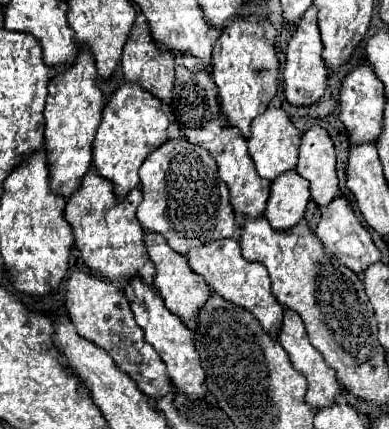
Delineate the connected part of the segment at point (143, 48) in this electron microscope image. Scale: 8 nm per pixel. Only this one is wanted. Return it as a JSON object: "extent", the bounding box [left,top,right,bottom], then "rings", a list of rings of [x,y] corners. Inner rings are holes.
{"extent":[121,22,177,104],"rings":[[[147,22],[135,24],[131,34],[129,34],[129,40],[123,48],[123,58],[121,58],[123,78],[127,82],[139,82],[139,86],[145,92],[153,94],[163,104],[171,104],[173,102],[173,86],[175,86],[175,66],[177,66],[177,62],[175,62],[173,54],[171,52],[161,52],[157,48],[157,44],[153,42]]]}

